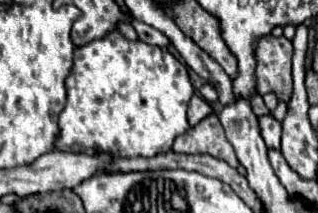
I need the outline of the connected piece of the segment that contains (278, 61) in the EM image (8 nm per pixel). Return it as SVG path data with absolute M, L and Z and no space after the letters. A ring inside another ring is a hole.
M262 36L254 50L258 60L254 68L254 90L258 94L276 94L280 102L290 102L292 92L292 40L286 36Z

